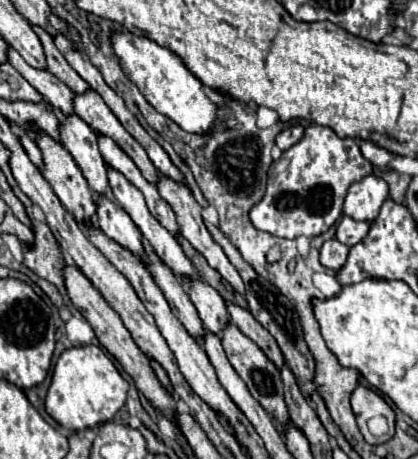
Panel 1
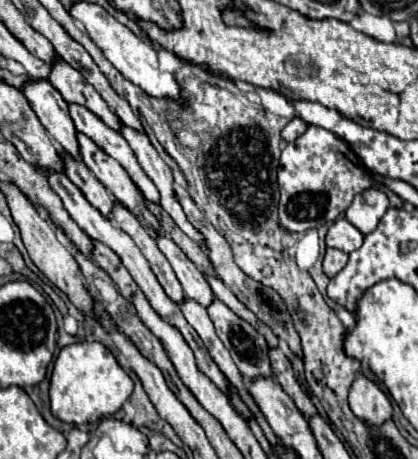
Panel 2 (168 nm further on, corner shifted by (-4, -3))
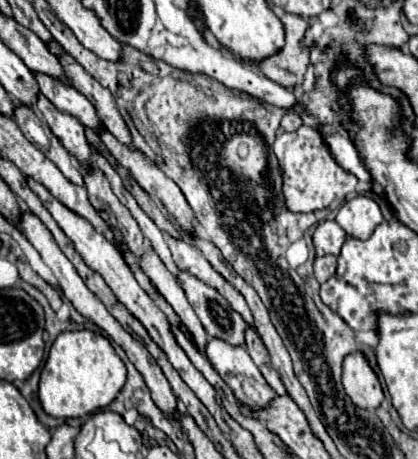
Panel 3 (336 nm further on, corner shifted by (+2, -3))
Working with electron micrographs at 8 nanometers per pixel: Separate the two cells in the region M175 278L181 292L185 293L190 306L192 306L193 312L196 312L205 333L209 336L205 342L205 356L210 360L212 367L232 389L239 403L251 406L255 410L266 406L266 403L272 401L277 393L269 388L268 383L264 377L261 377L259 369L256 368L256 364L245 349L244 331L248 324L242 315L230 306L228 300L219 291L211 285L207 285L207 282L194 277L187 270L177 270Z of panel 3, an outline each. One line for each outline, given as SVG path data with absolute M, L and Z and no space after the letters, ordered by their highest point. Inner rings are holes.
M177 270L175 278L177 285L181 288L181 292L185 293L193 312L196 312L196 316L208 336L223 338L224 341L232 345L244 346L244 331L248 324L244 321L242 315L230 306L228 300L219 291L211 285L207 285L207 282L194 277L187 270Z
M209 336L205 342L205 356L210 360L212 367L216 369L222 380L232 389L239 403L257 410L266 406L266 403L276 397L277 393L273 392L264 377L261 377L259 369L256 368L256 364L252 361L245 346L232 345L223 338Z

